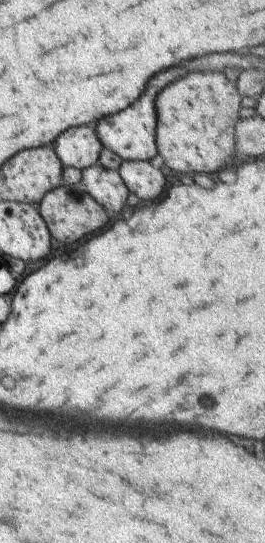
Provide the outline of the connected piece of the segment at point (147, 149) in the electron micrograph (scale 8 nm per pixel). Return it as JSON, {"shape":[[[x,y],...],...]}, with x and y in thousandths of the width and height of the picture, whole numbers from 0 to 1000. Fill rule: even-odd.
{"shape":[[[642,123],[642,127],[611,131],[604,138],[581,138],[558,149],[543,171],[491,197],[430,212],[408,212],[355,230],[389,271],[423,276],[475,297],[551,295],[566,298],[566,293],[596,284],[585,243],[592,228],[585,182],[608,164],[619,164],[638,153],[649,153],[664,144],[683,144],[691,138],[702,138],[702,131],[672,127],[672,123]]]}

